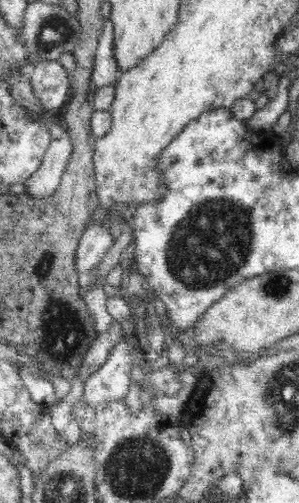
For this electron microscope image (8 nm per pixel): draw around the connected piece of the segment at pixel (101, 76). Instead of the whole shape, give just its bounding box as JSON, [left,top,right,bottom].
[92,18,118,87]

